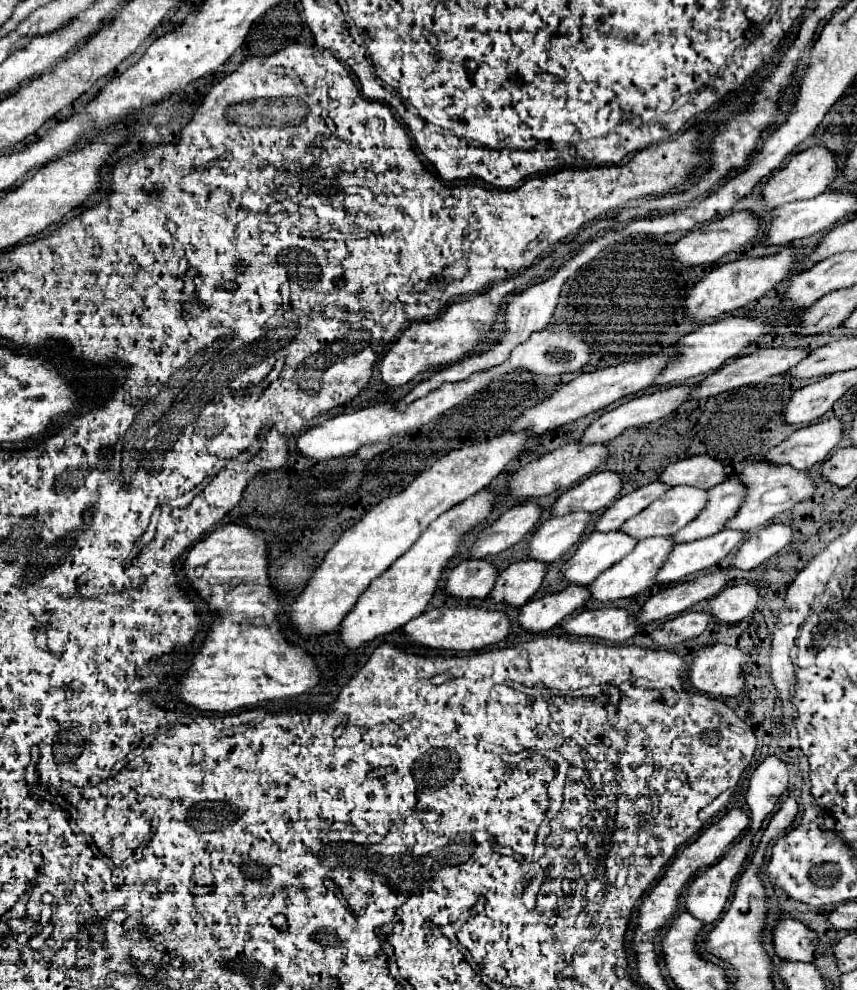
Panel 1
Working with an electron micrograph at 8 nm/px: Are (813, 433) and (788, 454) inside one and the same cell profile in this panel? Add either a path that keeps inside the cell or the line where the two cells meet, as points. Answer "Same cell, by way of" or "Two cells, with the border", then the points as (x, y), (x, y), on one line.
Same cell, by way of (787, 447)

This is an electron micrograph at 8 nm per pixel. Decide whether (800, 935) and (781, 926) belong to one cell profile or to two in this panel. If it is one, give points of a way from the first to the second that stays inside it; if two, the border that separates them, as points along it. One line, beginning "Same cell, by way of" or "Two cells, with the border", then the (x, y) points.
Same cell, by way of (788, 939)

